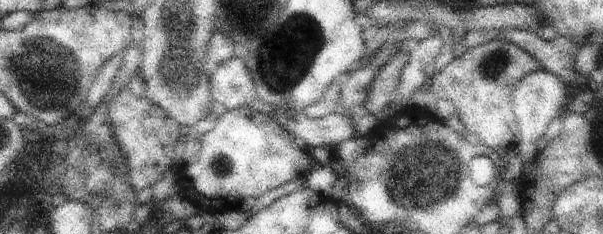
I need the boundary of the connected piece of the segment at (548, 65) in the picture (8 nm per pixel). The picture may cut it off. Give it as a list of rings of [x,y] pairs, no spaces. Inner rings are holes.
[[[502,28],[500,34],[502,40],[512,42],[514,46],[526,50],[532,58],[536,58],[542,70],[548,70],[558,78],[562,78],[562,84],[570,86],[574,82],[576,84],[584,82],[576,74],[576,54],[582,46],[576,46],[566,36],[556,36],[554,40],[546,42],[540,38],[540,34],[516,30],[516,28]]]

